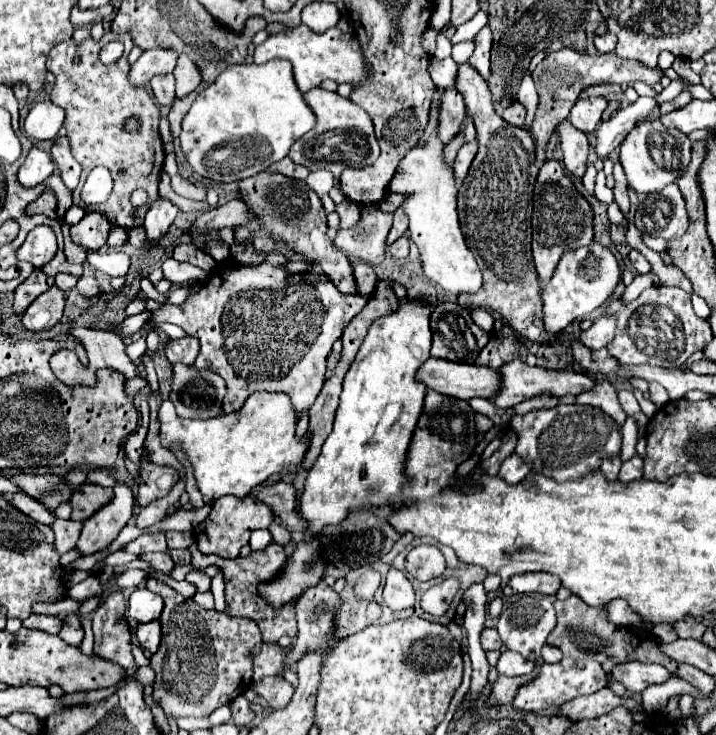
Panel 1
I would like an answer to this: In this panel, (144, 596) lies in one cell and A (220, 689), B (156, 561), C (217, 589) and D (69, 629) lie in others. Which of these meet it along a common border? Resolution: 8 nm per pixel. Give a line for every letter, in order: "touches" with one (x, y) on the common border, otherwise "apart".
A: touches (159, 596)
B: apart
C: apart
D: apart

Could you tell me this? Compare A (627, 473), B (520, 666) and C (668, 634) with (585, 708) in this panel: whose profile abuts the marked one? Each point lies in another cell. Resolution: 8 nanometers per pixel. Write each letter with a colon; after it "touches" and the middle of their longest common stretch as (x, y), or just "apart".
A: apart
B: apart
C: apart

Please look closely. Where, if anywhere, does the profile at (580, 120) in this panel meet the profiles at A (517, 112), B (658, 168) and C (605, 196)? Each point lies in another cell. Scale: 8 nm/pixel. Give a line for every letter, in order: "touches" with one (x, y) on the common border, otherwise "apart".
A: apart
B: apart
C: apart

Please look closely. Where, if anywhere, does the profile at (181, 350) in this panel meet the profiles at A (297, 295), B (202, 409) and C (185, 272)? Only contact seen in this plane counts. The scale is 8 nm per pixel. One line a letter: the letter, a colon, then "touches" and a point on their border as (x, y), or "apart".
A: touches (199, 344)
B: touches (182, 363)
C: apart

